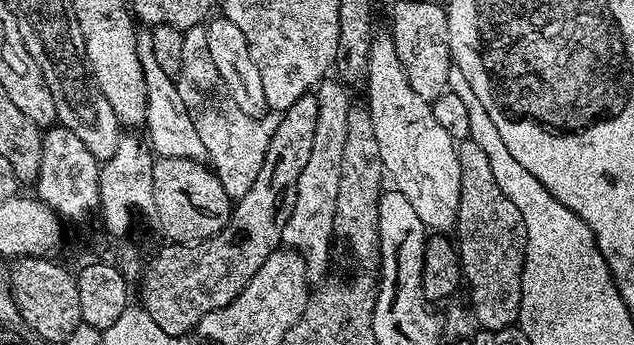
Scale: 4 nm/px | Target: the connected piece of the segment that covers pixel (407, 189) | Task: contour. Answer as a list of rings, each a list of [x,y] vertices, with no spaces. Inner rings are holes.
[[[376,34],[372,37],[367,92],[366,103],[370,110],[370,118],[374,118],[374,134],[378,138],[378,150],[381,152],[384,171],[391,185],[406,196],[427,228],[438,234],[451,231],[456,225],[458,202],[461,200],[461,166],[458,164],[458,144],[442,126],[442,122],[438,122],[438,118],[434,118],[432,104],[411,88],[410,78],[406,78],[406,70],[402,70],[402,62],[398,58],[398,50],[391,35]]]

